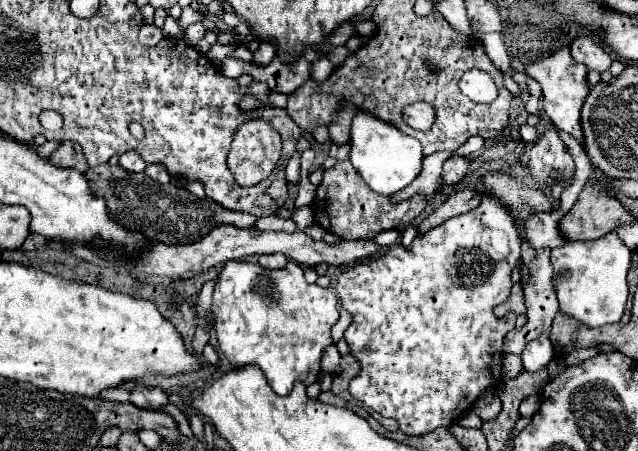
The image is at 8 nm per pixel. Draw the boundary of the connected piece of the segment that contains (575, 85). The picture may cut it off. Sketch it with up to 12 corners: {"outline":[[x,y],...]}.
{"outline":[[568,40],[526,72],[542,84],[550,122],[582,142],[588,68]]}

